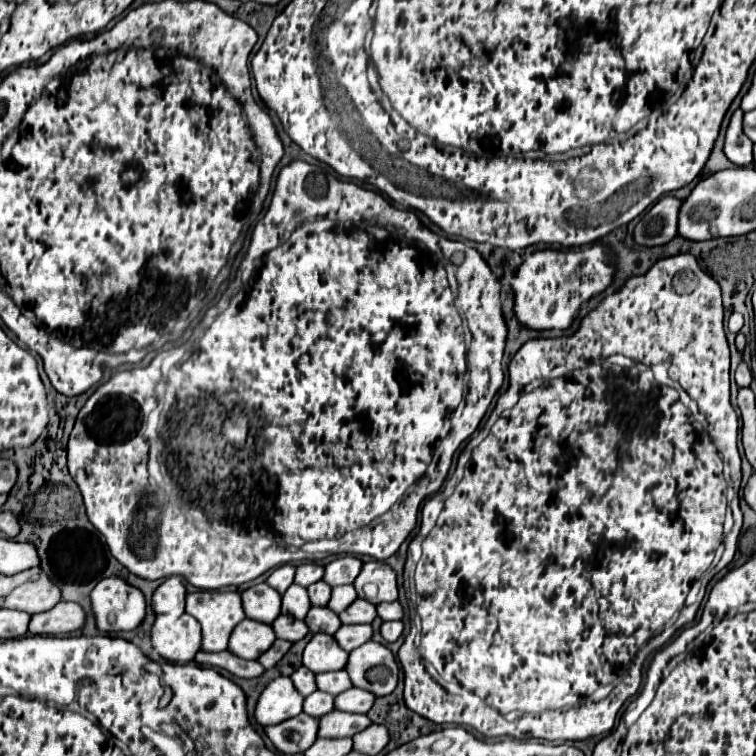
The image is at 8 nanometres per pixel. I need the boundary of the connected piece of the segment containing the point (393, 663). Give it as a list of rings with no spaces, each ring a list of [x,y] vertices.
[[[365,643],[349,653],[347,673],[355,687],[367,689],[377,697],[389,695],[399,683],[399,663],[381,643]]]

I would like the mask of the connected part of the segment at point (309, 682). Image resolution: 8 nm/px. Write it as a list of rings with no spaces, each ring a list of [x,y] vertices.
[[[299,667],[299,669],[291,675],[291,679],[293,679],[297,691],[299,691],[303,697],[307,697],[307,695],[311,695],[313,691],[317,691],[317,687],[315,687],[315,673],[313,673],[313,671],[307,671],[307,667]]]

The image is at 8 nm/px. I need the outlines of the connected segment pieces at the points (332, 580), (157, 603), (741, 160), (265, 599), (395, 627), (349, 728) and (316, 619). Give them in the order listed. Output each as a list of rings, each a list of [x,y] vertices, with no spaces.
[[[339,557],[335,561],[331,561],[327,567],[325,567],[325,575],[323,579],[331,585],[331,587],[337,587],[337,585],[345,585],[345,583],[353,583],[359,575],[363,567],[363,561],[357,559],[357,557]]]
[[[169,577],[153,595],[151,603],[155,613],[169,613],[181,617],[185,613],[185,595],[187,587],[183,583],[183,577]]]
[[[737,109],[731,117],[727,137],[725,137],[725,155],[735,165],[753,163],[753,141],[743,135],[743,111]]]
[[[267,583],[249,587],[241,593],[243,609],[249,619],[261,623],[273,623],[281,615],[281,595]]]
[[[387,621],[381,627],[381,635],[385,641],[397,641],[403,633],[403,623],[401,621]]]
[[[331,711],[329,715],[321,717],[319,737],[353,737],[355,733],[367,729],[371,719],[359,713],[345,713],[345,711]]]
[[[311,607],[305,623],[309,625],[311,633],[335,633],[341,627],[341,619],[329,607]]]

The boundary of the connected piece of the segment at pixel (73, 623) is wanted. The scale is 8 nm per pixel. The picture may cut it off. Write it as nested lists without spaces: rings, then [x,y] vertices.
[[[61,601],[51,611],[31,617],[29,633],[33,635],[63,635],[83,629],[87,621],[85,609],[75,601]]]

